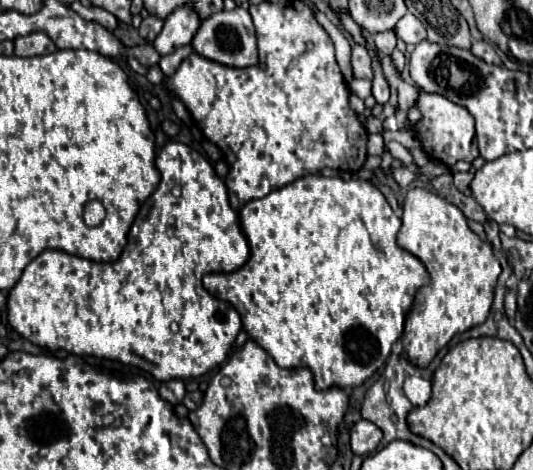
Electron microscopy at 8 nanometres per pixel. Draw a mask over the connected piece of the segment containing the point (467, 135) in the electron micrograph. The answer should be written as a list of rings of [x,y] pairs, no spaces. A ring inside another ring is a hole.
[[[417,87],[417,93],[419,93],[419,97],[417,97],[415,105],[421,111],[421,121],[415,125],[415,133],[417,133],[417,139],[421,141],[423,151],[429,155],[429,159],[435,159],[435,161],[441,161],[447,165],[455,165],[457,161],[473,161],[477,151],[473,151],[475,121],[473,121],[471,113],[465,107],[449,101],[443,95],[427,93],[419,87]]]

